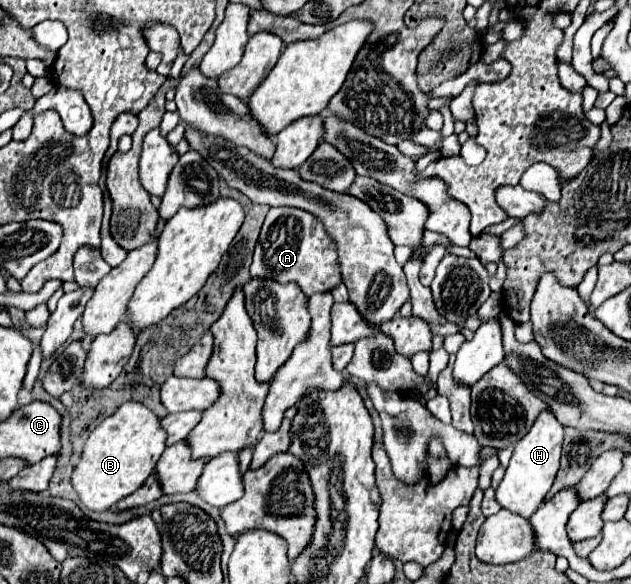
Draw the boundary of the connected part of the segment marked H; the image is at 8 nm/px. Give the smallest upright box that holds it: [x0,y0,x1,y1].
[496,410,564,518]

